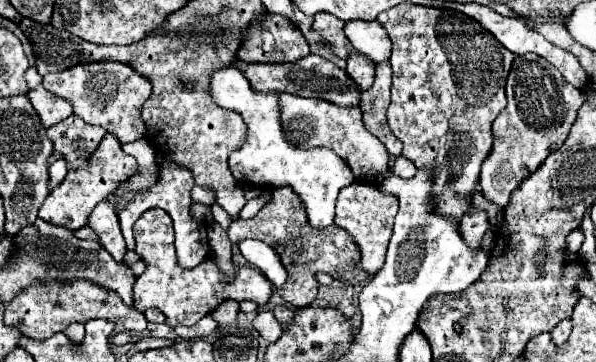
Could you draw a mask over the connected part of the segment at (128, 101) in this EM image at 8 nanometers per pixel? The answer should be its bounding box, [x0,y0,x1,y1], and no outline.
[43,62,151,144]

